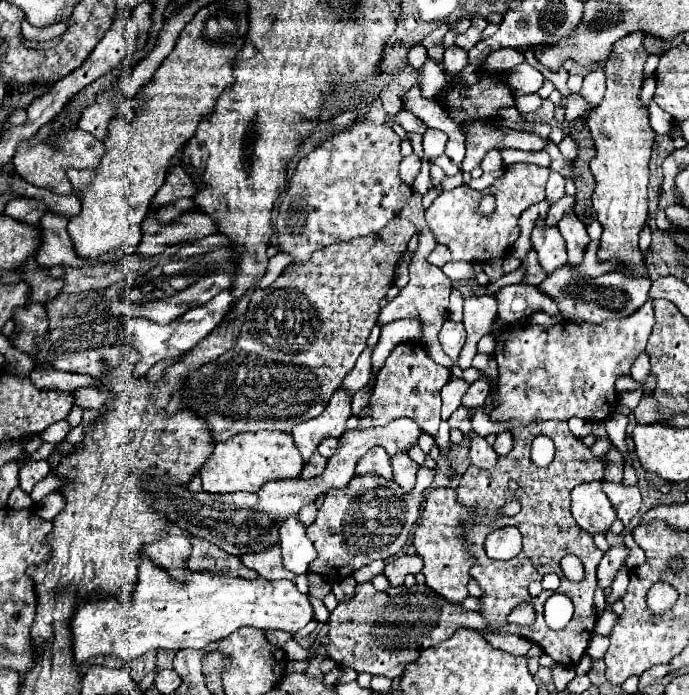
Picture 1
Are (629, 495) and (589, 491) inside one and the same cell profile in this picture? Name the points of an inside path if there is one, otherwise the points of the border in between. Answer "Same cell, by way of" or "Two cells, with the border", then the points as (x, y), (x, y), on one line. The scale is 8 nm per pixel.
Two cells, with the border (600, 482), (604, 494), (606, 494), (606, 496), (610, 499), (612, 506), (616, 509), (617, 518)

